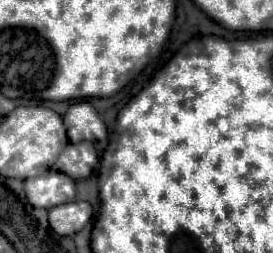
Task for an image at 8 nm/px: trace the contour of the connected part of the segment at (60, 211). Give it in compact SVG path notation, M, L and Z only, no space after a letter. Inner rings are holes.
M73 201L49 209L49 225L57 235L75 235L93 217L93 209L87 201Z

